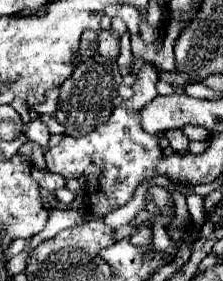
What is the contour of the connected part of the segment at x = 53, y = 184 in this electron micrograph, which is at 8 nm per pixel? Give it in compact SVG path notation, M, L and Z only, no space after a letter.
M35 169L35 177L39 179L39 185L43 187L43 189L47 189L47 191L57 191L57 189L61 189L63 185L65 185L65 179L61 177L61 175L53 175L53 173L49 173L49 171L39 171L39 169Z

